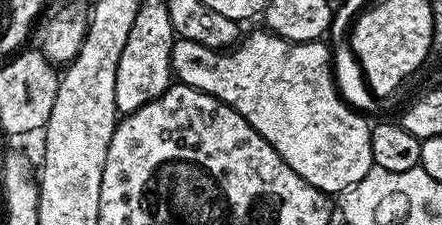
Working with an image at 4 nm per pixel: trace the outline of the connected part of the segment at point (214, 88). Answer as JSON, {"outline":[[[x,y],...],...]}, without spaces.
{"outline":[[[260,28],[254,34],[247,33],[240,39],[236,48],[212,50],[204,47],[203,44],[196,43],[195,40],[183,39],[178,37],[173,43],[173,51],[171,52],[171,68],[173,69],[173,77],[180,85],[190,86],[196,90],[207,92],[211,96],[215,96],[220,102],[226,102],[228,106],[233,106],[235,112],[239,112],[239,116],[243,116],[247,120],[247,124],[251,124],[251,128],[255,128],[255,132],[259,132],[259,136],[263,136],[263,140],[267,140],[267,144],[271,144],[271,148],[275,148],[275,152],[279,152],[279,156],[292,170],[297,173],[300,178],[307,184],[311,184],[315,189],[321,191],[326,196],[340,196],[347,188],[351,188],[355,184],[359,184],[359,180],[363,180],[363,176],[367,176],[367,172],[373,165],[373,157],[371,156],[371,122],[368,122],[361,114],[356,114],[343,99],[337,95],[337,86],[333,83],[333,70],[329,67],[329,50],[324,45],[324,41],[316,42],[289,42],[285,38],[280,38],[277,34],[270,32],[268,29]]]}

